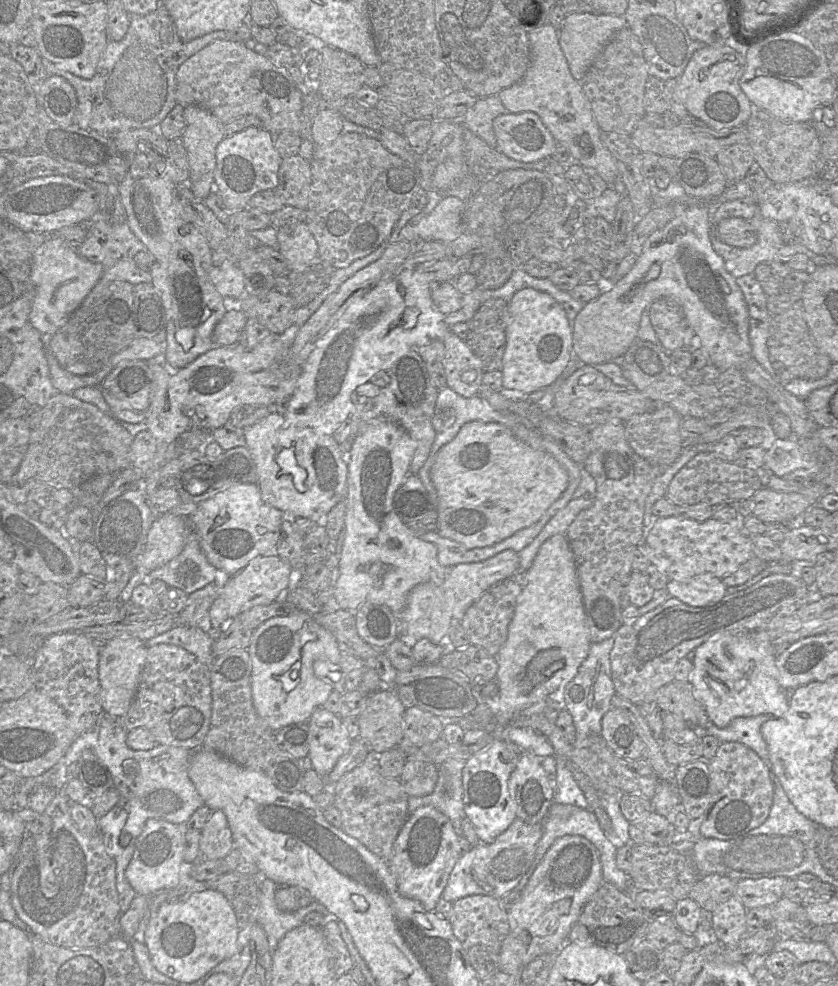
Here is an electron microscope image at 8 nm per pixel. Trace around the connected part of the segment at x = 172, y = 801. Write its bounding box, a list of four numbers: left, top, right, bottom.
[94,711,204,912]

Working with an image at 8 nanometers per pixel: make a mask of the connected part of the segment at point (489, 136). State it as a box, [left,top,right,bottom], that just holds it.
[462,95,509,148]

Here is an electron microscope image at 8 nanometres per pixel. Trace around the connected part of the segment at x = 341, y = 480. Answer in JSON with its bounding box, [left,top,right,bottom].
[244,413,348,523]

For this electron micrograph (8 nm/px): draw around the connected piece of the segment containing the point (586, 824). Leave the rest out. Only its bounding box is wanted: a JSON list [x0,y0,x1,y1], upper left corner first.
[514,803,629,893]

